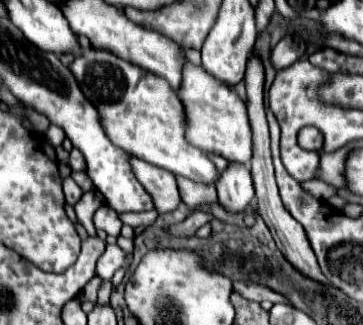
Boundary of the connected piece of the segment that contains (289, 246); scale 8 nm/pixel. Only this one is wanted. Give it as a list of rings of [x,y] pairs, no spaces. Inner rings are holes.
[[[250,60],[248,68],[246,68],[246,94],[248,94],[248,116],[250,116],[250,124],[252,124],[252,134],[254,134],[254,156],[252,156],[252,180],[254,180],[254,188],[256,188],[256,200],[258,200],[258,212],[262,216],[262,220],[266,222],[266,226],[272,232],[272,238],[276,242],[276,246],[282,250],[282,254],[286,256],[288,262],[292,262],[302,274],[320,280],[320,282],[328,282],[324,278],[324,274],[318,268],[316,256],[312,252],[312,248],[308,246],[308,238],[304,228],[290,216],[290,212],[284,208],[280,194],[278,194],[278,186],[274,180],[274,166],[272,166],[272,156],[270,156],[270,134],[268,134],[268,122],[266,122],[266,114],[264,114],[264,68],[260,64],[260,60]]]

